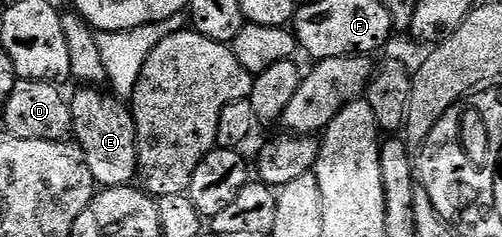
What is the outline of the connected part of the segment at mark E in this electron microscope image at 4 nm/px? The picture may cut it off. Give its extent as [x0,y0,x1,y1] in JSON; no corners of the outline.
[70,88,138,187]

